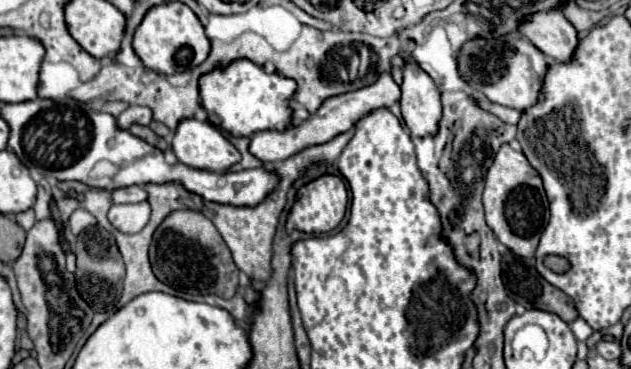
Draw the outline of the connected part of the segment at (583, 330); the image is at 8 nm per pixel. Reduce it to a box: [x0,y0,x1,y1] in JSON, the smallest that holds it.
[570,317,592,341]

